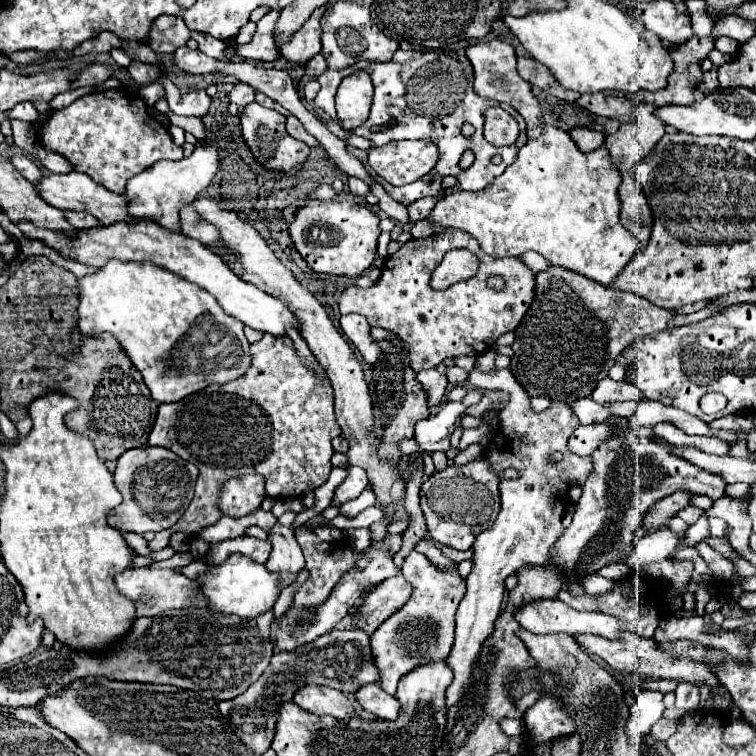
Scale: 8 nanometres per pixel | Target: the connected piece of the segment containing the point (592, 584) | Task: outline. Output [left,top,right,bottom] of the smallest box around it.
[583,575,615,595]

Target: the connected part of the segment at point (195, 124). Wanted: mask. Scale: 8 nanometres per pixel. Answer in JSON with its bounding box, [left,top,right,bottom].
[171,115,205,139]

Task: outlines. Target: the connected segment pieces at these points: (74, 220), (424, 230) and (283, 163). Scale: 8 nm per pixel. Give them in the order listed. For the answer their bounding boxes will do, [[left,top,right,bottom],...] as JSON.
[[65,211,99,227],[411,221,433,239],[239,101,309,173]]

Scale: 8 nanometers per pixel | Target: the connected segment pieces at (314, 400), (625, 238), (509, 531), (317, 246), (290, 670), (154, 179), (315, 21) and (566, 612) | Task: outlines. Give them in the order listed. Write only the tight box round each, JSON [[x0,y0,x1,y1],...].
[[147,335,341,551],[431,125,639,285],[447,365,591,707],[289,199,379,277],[219,627,379,755],[125,147,217,231],[279,7,325,65],[519,599,621,639]]

